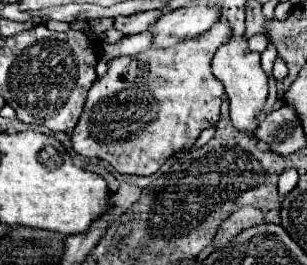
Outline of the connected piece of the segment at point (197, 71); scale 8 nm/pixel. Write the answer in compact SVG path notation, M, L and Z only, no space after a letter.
M222 18L208 32L176 46L110 60L106 76L88 90L82 118L72 132L72 148L110 162L120 174L136 176L150 176L174 152L190 150L200 132L218 122L224 88L212 74L212 58L230 34L230 24Z

